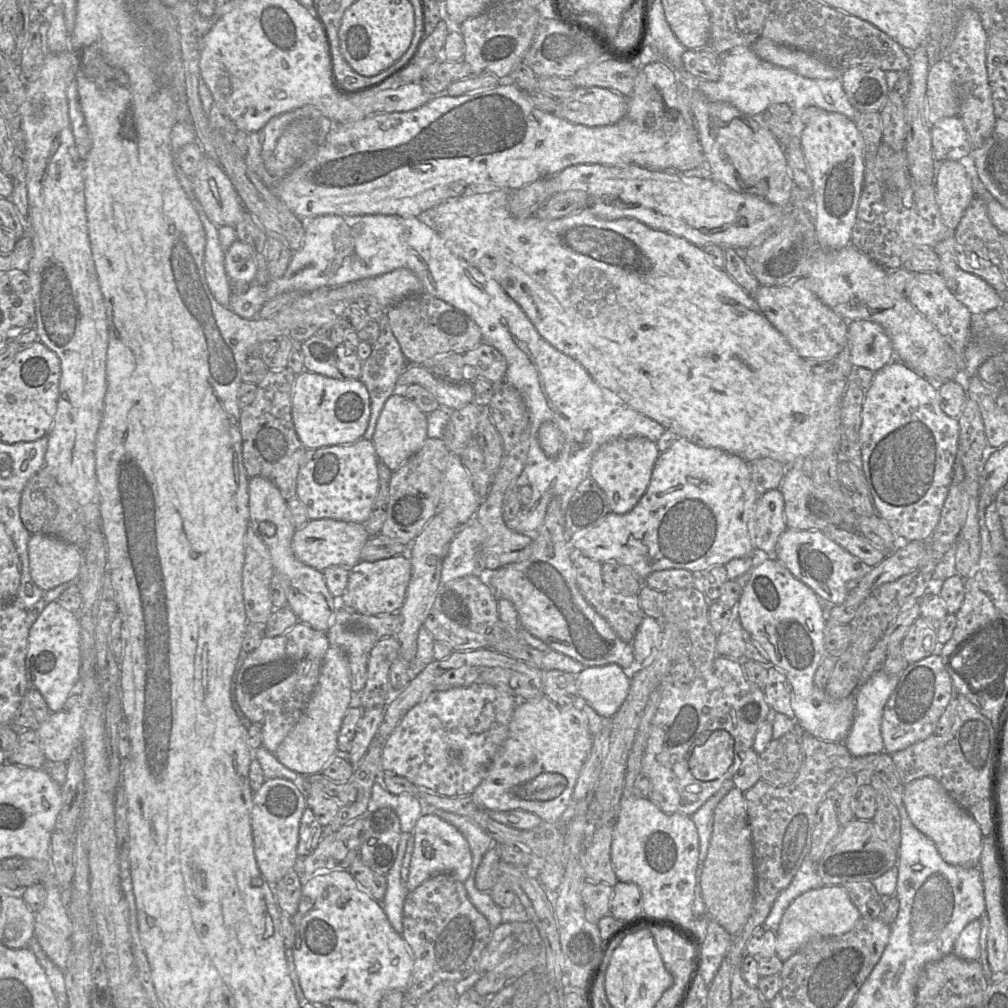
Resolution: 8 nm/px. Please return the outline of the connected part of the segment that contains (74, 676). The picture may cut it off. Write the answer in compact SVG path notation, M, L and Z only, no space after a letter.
M58 601L47 603L29 629L25 664L29 687L41 693L51 713L63 710L70 691L81 679L78 612L69 610Z

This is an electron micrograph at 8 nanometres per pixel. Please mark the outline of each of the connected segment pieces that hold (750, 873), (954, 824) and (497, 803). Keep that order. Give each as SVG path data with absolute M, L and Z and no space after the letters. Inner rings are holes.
M736 786L721 799L714 810L713 830L701 876L701 889L710 920L716 921L731 936L735 936L747 922L755 897L752 834L746 812L745 793Z
M925 776L906 784L903 804L912 823L934 842L945 862L964 868L979 867L983 838L980 827L973 817L954 801L937 779Z
M545 695L529 701L518 701L508 737L494 756L488 772L473 795L486 810L524 810L538 816L542 822L553 823L564 818L572 804L573 790L580 770L589 756L593 735L580 706L561 706Z

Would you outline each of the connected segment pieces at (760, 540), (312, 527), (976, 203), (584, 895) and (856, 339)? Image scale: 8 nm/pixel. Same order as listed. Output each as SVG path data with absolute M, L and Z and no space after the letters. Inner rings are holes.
M777 488L759 495L748 524L754 550L761 550L768 556L773 556L778 539L786 529L781 491Z
M334 519L308 520L295 530L292 550L299 561L318 571L333 566L352 569L360 561L361 551L370 537L365 524Z
M974 196L952 233L959 244L974 250L994 264L999 264L1002 234L992 224L986 203L980 197Z
M586 880L581 890L581 898L585 907L585 916L589 922L597 921L610 912L610 900L613 887L604 883Z
M869 320L848 321L847 346L854 368L864 367L875 373L895 359L891 340L885 330Z

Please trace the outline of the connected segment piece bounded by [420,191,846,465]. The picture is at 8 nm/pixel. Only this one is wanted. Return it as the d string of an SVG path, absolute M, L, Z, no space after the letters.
M491 191L448 199L422 213L420 217L444 239L453 254L498 282L507 295L521 307L542 338L580 363L595 382L678 437L698 446L722 449L747 462L771 458L790 465L798 459L809 457L819 441L834 441L834 450L838 454L840 411L846 381L815 378L806 367L804 359L763 315L753 296L740 287L724 269L714 267L701 247L682 237L650 228L635 218L604 220L588 209L555 219L540 219L536 216L519 219L509 211L511 193L512 191Z

